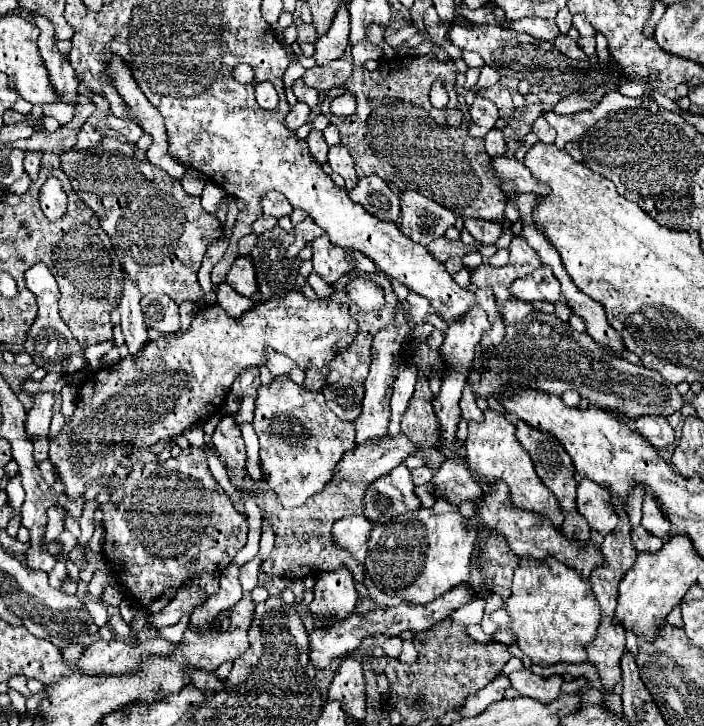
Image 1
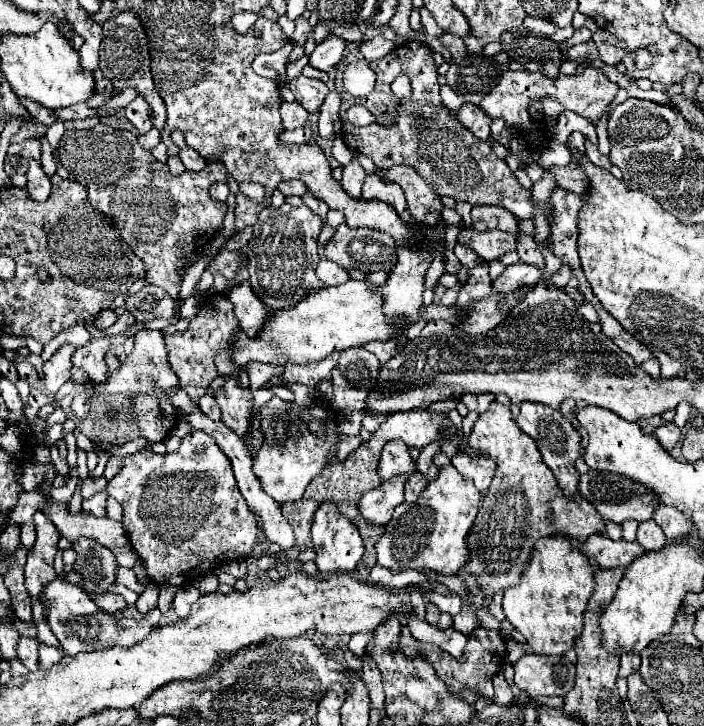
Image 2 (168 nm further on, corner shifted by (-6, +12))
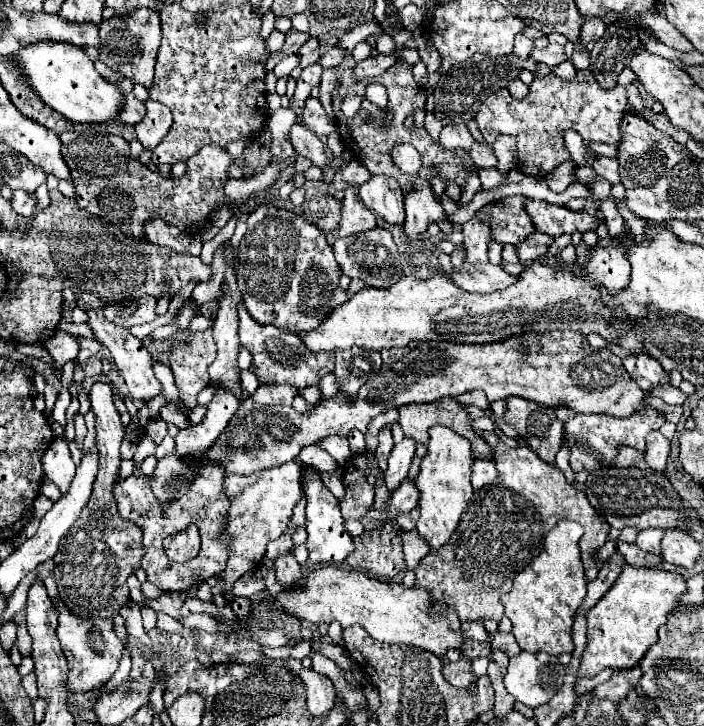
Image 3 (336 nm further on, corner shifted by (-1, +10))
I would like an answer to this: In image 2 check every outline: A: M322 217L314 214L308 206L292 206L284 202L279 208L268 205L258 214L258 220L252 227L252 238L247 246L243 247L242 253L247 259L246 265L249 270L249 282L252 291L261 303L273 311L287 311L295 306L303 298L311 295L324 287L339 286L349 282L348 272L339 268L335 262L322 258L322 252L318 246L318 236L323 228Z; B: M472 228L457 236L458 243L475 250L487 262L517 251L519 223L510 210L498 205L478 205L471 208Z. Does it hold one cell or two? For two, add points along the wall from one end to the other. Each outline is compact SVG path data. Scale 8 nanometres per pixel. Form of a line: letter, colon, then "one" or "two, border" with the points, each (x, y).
A: two, border (321, 257), (314, 271), (315, 275), (326, 286)
B: two, border (471, 228), (478, 231), (500, 230), (518, 233)

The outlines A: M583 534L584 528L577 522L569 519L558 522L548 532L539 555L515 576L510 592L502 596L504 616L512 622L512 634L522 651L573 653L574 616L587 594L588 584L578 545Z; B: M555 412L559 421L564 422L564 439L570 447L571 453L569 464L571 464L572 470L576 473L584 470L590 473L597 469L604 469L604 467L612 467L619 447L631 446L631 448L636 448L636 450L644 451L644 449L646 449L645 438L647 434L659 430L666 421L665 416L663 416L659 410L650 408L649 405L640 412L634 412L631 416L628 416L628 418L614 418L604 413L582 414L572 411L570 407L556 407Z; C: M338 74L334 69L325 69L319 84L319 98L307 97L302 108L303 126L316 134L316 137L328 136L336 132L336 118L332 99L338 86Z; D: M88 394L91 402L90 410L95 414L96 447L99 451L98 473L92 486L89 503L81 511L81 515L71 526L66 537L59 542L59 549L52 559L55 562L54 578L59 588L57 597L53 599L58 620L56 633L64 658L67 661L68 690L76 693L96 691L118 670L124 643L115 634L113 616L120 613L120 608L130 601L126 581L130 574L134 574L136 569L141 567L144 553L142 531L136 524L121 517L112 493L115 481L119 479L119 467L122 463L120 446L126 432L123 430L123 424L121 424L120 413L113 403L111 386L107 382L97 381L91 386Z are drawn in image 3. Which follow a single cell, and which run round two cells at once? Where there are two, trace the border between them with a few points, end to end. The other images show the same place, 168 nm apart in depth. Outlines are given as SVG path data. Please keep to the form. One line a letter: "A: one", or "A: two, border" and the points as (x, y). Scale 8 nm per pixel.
A: one
B: one
C: two, border (318, 99), (326, 115), (335, 123)
D: two, border (58, 594), (61, 601), (77, 616), (99, 616), (112, 619)

